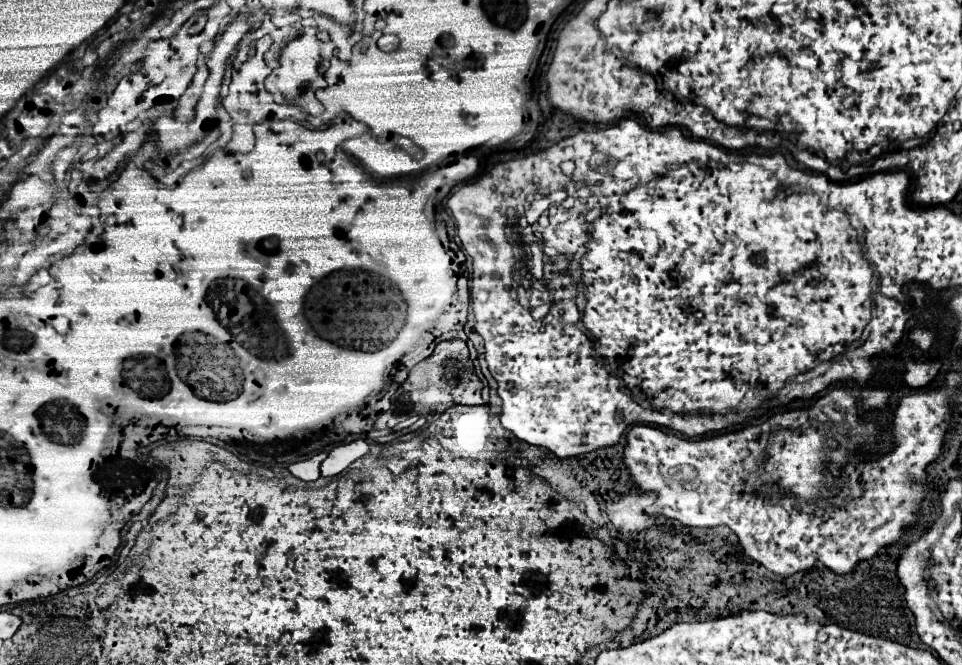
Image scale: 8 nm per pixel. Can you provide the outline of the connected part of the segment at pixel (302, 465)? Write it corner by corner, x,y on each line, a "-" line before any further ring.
320,452
320,454
314,454
314,456
308,458
308,460
290,464
288,470
290,470
296,478
300,478
300,480
304,480
304,482
312,482
312,480
318,480
318,478
320,478
320,464
324,462
324,458
326,458
326,452

